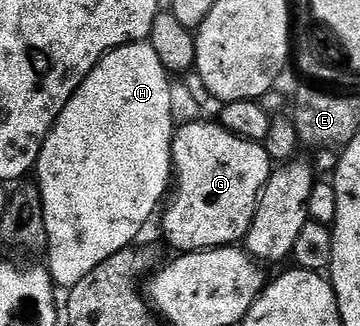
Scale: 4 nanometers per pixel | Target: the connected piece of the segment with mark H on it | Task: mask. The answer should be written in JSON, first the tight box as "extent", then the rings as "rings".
{"extent":[34,41,174,287],"rings":[[[134,41],[131,45],[123,45],[117,49],[111,49],[109,53],[99,61],[98,64],[86,75],[86,79],[76,88],[76,93],[66,103],[66,107],[58,115],[54,127],[48,132],[48,138],[44,140],[44,146],[40,152],[40,157],[36,161],[34,170],[35,180],[38,182],[42,191],[42,203],[44,204],[44,214],[46,215],[46,235],[48,243],[46,254],[46,268],[48,274],[52,276],[53,282],[57,286],[71,287],[77,285],[86,275],[98,267],[106,259],[110,259],[116,253],[129,248],[132,241],[144,229],[144,224],[151,219],[161,208],[160,200],[164,197],[164,192],[169,192],[170,182],[174,177],[174,166],[172,164],[172,139],[174,136],[174,124],[172,125],[172,85],[170,74],[167,69],[162,67],[162,59],[154,51],[151,43]]]}

